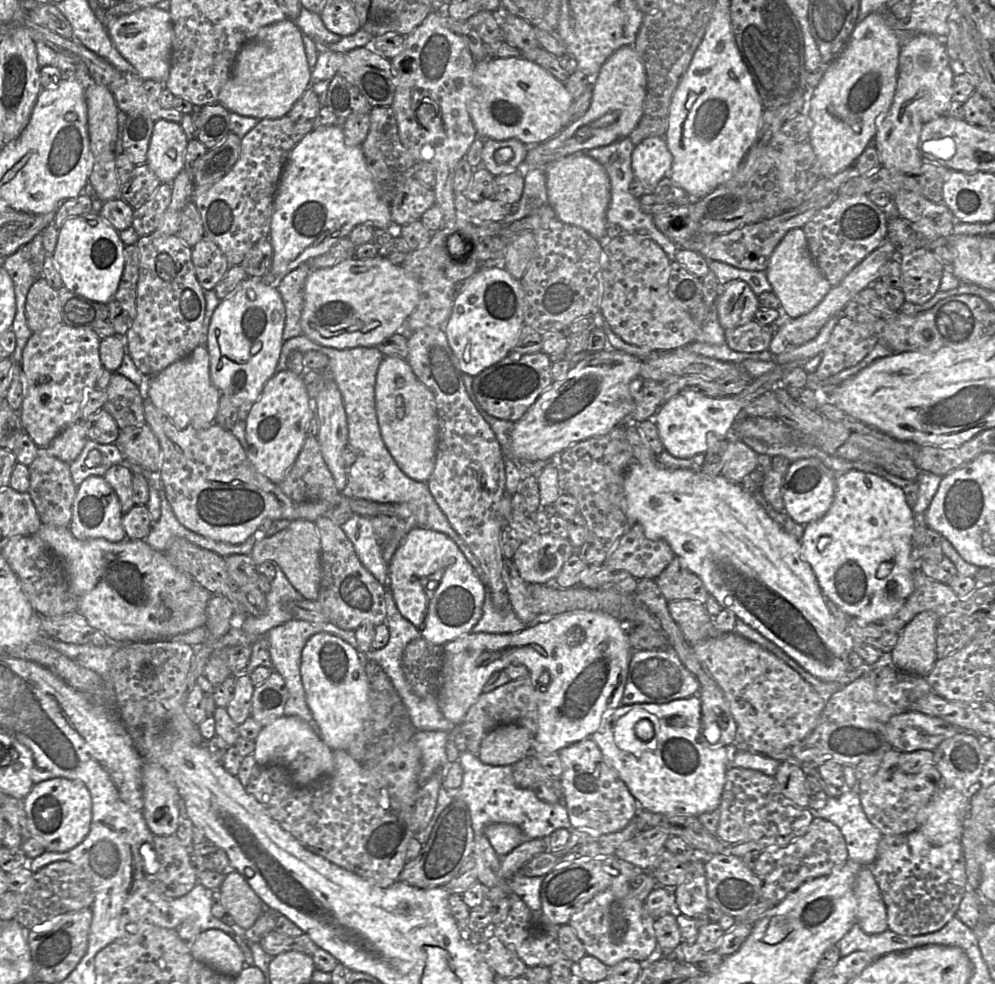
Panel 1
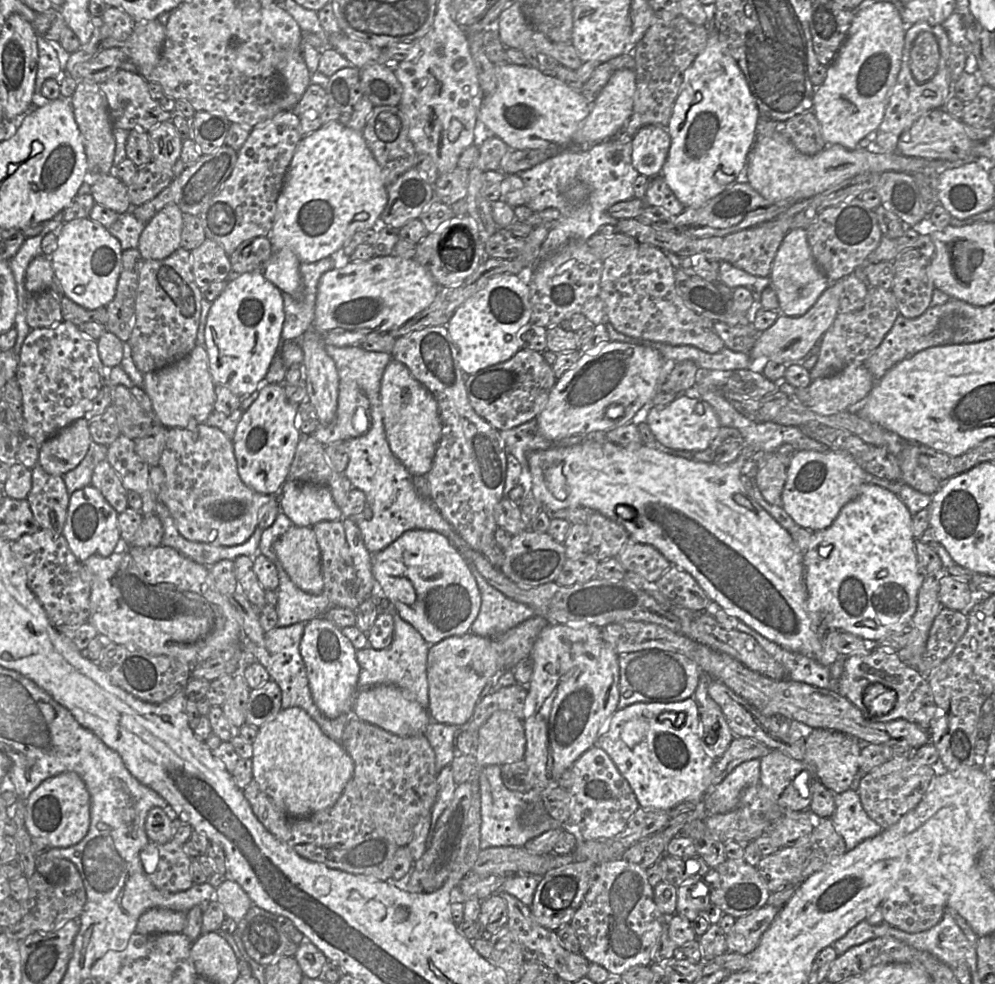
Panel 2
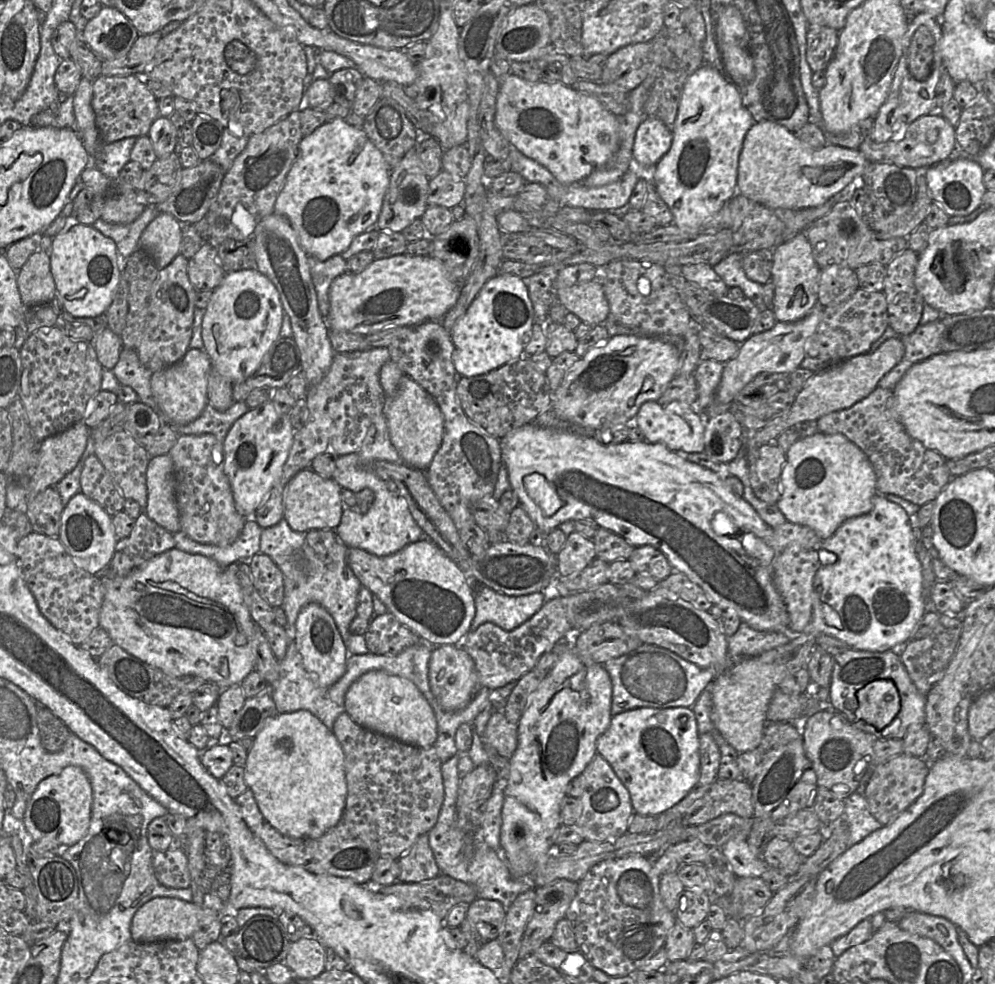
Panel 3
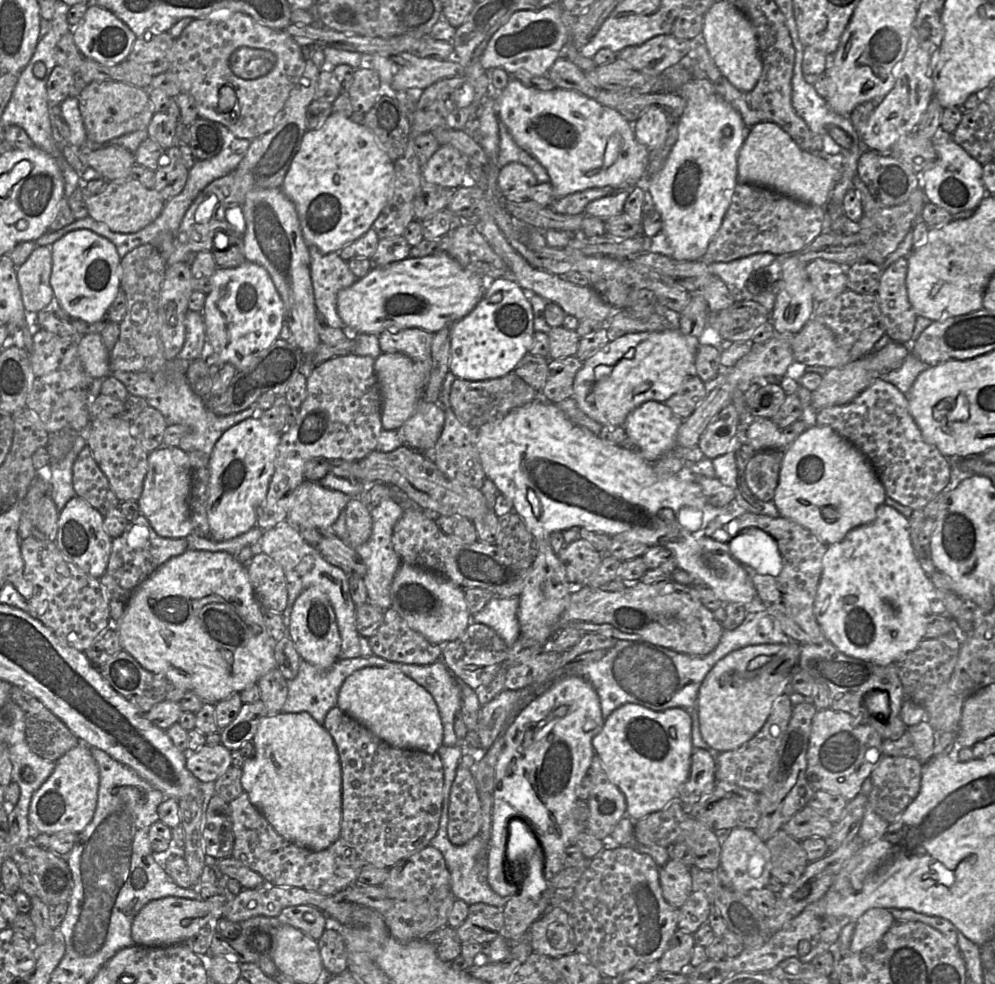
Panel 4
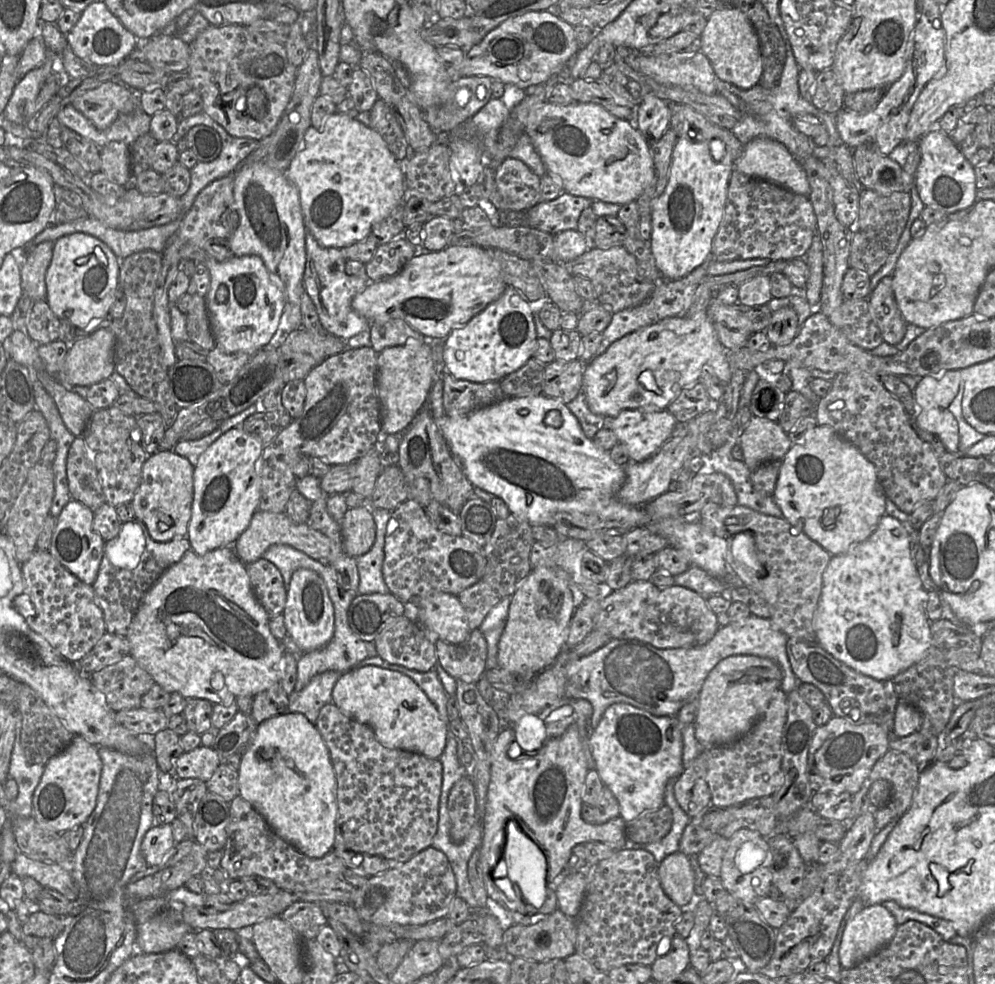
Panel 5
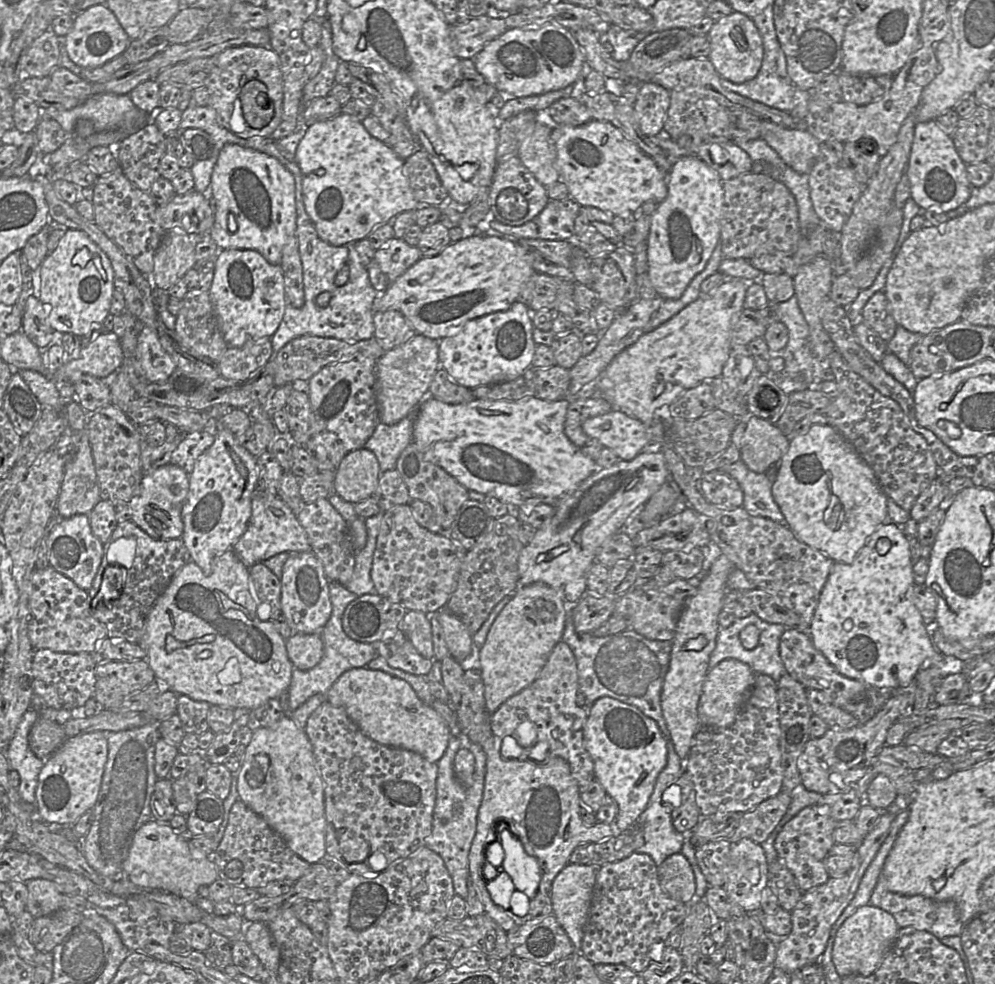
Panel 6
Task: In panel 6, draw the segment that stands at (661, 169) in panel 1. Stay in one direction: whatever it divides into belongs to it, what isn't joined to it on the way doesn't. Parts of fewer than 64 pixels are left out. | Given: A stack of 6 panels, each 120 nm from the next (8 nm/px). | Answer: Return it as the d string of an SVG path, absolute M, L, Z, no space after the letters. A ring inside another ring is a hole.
M645 82L634 103L637 121L647 137L658 135L664 127L670 105L670 91L663 86Z

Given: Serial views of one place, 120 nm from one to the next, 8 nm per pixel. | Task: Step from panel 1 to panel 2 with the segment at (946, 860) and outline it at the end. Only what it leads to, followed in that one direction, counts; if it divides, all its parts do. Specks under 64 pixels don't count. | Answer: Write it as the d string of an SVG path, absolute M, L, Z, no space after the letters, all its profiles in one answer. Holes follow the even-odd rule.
M904 876L889 891L881 911L885 923L907 933L919 933L940 922L946 912L945 895L924 878Z

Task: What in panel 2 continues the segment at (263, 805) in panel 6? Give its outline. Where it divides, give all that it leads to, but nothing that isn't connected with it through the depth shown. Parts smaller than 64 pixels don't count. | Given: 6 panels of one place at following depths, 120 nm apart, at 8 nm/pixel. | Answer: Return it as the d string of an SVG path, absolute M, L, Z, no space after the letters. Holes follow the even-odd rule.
M281 710L258 728L252 743L252 775L272 802L292 817L332 807L351 779L354 763L340 742L328 737L305 710Z

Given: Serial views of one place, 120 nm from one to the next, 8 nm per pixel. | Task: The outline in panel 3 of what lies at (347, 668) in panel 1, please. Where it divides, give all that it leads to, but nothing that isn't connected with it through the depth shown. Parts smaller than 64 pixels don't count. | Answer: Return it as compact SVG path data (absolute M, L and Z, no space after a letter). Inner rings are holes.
M309 603L298 614L294 639L305 668L321 687L335 684L346 672L349 651L330 613L317 603Z

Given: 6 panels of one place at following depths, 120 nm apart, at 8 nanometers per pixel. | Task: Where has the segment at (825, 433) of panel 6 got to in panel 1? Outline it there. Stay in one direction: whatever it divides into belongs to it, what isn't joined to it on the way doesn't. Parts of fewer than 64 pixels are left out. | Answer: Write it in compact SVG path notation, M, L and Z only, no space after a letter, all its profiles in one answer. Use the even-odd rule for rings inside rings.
M806 458L791 463L782 485L784 512L796 523L804 526L821 519L834 500L835 479L835 473L817 458Z

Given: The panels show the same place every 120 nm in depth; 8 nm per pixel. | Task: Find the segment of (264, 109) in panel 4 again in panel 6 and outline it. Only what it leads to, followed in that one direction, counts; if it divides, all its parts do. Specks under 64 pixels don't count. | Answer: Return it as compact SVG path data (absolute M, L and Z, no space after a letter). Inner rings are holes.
M243 45L222 51L215 56L215 65L209 73L207 89L210 95L208 106L215 110L217 122L239 138L270 137L281 121L283 78L277 54L270 47ZM251 80L259 80L265 84L274 105L271 121L261 129L253 129L247 124L239 98L242 87Z

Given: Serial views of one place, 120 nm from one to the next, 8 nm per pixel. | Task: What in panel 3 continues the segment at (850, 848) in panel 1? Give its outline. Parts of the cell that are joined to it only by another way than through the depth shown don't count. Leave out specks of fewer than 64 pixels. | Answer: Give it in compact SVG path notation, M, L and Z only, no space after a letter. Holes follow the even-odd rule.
M856 791L844 802L845 810L841 818L849 829L849 849L883 826L870 813L865 798Z

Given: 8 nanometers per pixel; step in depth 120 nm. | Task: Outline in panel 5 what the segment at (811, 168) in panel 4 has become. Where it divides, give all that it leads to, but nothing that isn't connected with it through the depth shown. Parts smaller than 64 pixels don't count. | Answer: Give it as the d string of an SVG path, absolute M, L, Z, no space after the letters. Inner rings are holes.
M758 137L744 145L741 155L734 162L734 168L747 176L775 183L795 194L809 198L811 193L810 184L802 166L782 143L769 138Z

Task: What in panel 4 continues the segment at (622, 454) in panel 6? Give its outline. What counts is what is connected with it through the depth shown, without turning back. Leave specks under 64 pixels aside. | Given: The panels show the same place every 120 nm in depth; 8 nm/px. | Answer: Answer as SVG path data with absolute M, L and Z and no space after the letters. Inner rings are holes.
M647 401L631 411L623 424L627 437L636 445L637 452L650 463L655 463L663 455L676 447L677 432L683 419L662 402Z

